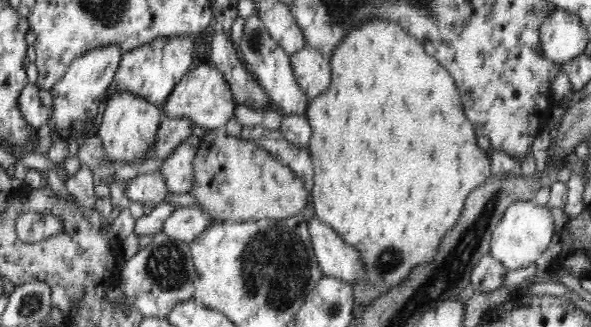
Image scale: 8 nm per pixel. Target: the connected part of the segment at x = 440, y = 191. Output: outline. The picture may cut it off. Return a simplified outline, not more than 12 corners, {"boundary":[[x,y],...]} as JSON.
{"boundary":[[363,22],[310,99],[315,216],[371,305],[492,175],[451,73]]}

